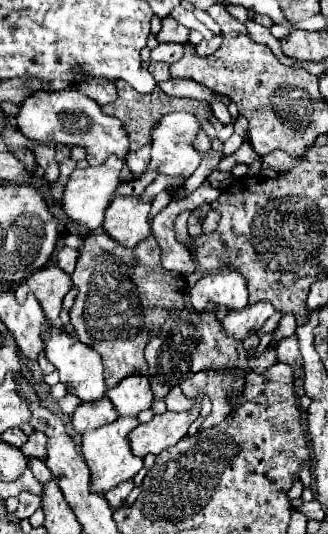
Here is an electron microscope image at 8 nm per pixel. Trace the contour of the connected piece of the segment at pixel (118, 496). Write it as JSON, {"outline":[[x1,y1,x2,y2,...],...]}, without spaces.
{"outline":[[126,480,122,484,118,484,116,488,112,488,108,494,104,494,104,498,108,500,108,504,116,510,120,508,120,504,126,500,126,494,130,494,134,490,134,480]]}

